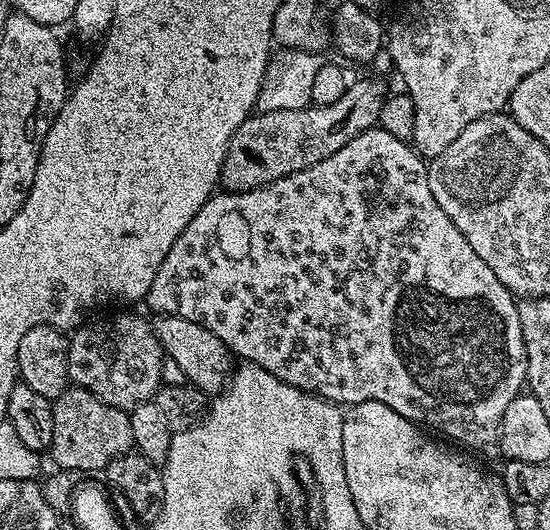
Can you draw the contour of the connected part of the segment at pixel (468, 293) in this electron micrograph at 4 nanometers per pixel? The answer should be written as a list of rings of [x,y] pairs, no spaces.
[[[379,125],[359,133],[355,141],[347,141],[339,153],[331,153],[331,157],[311,165],[311,169],[291,173],[254,191],[213,194],[203,209],[191,217],[187,229],[175,237],[175,245],[171,245],[167,257],[163,257],[163,265],[159,265],[155,281],[151,281],[148,303],[158,316],[178,315],[192,323],[202,323],[225,342],[234,356],[242,355],[244,362],[267,369],[267,373],[279,377],[279,381],[295,385],[295,389],[312,391],[321,399],[338,405],[379,401],[415,424],[442,431],[447,438],[462,443],[457,444],[462,448],[485,451],[492,443],[494,446],[501,438],[501,422],[507,405],[522,394],[527,383],[529,358],[523,345],[518,300],[505,288],[503,281],[483,265],[483,257],[467,245],[467,237],[455,229],[451,217],[447,217],[439,201],[435,201],[426,160],[406,140],[391,137],[391,133]]]

